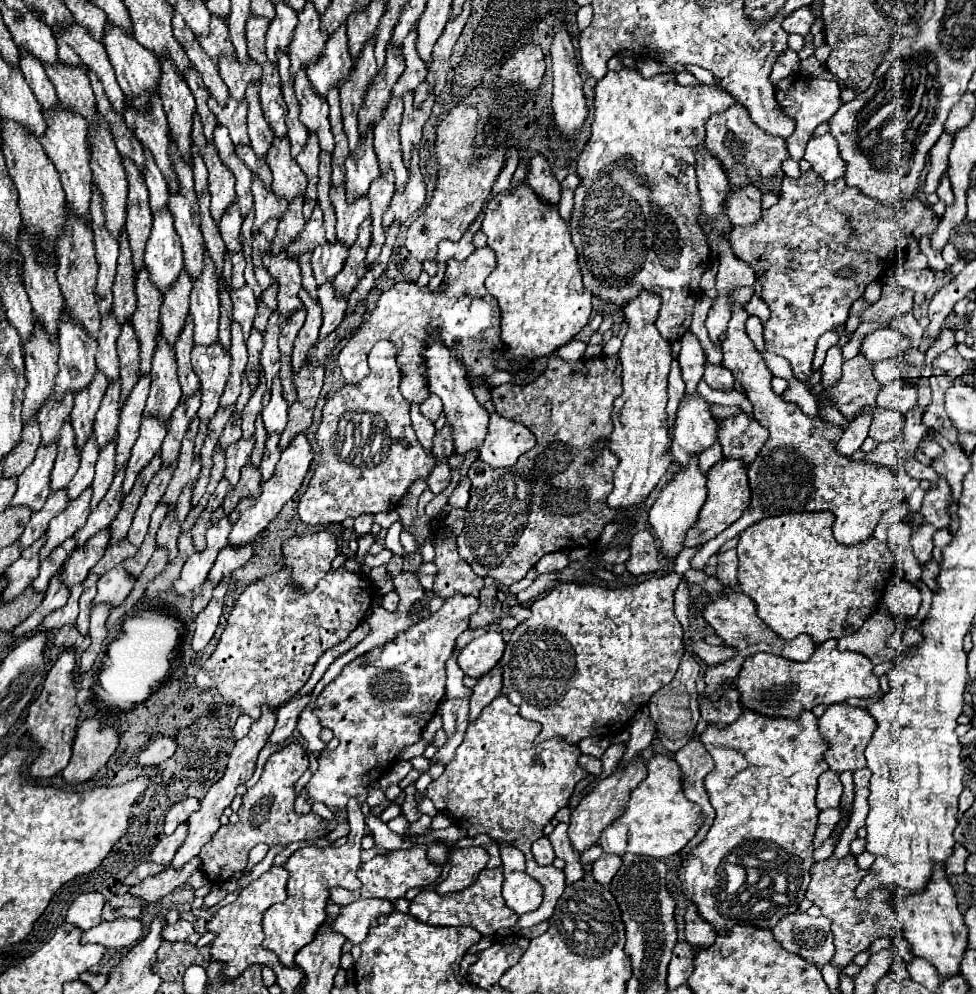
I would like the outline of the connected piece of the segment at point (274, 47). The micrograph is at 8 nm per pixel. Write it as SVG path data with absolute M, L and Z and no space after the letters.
M278 4L276 18L270 22L270 28L266 32L266 56L270 62L278 62L276 52L288 52L294 24L298 24L298 16L294 14L294 10L286 4Z

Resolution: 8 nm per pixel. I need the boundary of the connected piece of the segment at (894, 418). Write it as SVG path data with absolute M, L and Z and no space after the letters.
M862 408L861 412L872 414L870 437L878 442L888 442L904 430L904 416L890 408Z

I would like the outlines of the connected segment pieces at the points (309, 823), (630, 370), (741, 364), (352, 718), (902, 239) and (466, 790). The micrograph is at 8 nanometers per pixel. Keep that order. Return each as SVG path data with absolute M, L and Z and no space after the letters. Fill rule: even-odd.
M290 742L288 746L280 748L268 758L258 784L248 788L248 792L242 796L242 806L238 810L240 820L236 824L220 826L218 832L212 836L212 840L200 852L202 870L206 872L210 882L214 884L226 882L234 872L244 870L248 862L248 852L260 842L268 846L290 844L298 840L310 840L328 832L320 816L313 812L298 816L294 812L296 800L294 784L306 770L308 770L308 754L298 742Z
M640 292L634 300L628 300L622 306L622 316L628 324L628 332L620 348L624 392L614 402L614 432L610 434L610 450L620 458L620 466L614 472L614 490L606 502L610 508L624 508L628 518L636 514L640 502L652 492L672 464L672 458L664 456L670 442L666 422L666 360L672 362L672 352L670 344L662 340L656 328L658 310L660 296L656 292Z
M736 286L728 294L732 318L726 330L726 340L722 342L722 366L734 372L734 378L746 390L746 396L754 406L754 418L764 428L768 428L770 436L748 470L752 490L750 506L730 528L726 528L722 534L718 534L706 546L700 548L700 552L692 558L694 570L702 570L708 564L708 558L718 554L722 544L732 540L742 530L750 528L752 524L764 518L786 512L832 510L836 516L834 538L846 546L854 546L870 540L882 514L894 502L904 500L904 492L896 480L896 474L888 466L840 456L836 452L836 444L844 432L840 426L808 418L796 404L784 402L772 390L772 372L768 370L764 358L746 334L746 320L750 318L750 314L746 312L746 304L752 294L752 286Z
M458 594L458 596L450 596L450 598L444 602L444 606L442 606L438 612L434 612L428 620L418 622L416 626L412 626L412 628L408 628L406 632L398 634L392 642L384 644L382 648L372 648L370 652L358 656L358 660L346 664L346 668L342 670L342 674L338 676L338 680L334 680L332 684L328 684L328 686L320 692L320 696L318 696L318 700L316 700L316 716L320 718L320 724L322 724L324 728L330 728L330 730L334 732L334 736L340 740L340 744L338 744L336 750L332 750L332 752L324 750L324 752L320 754L320 758L318 758L318 770L314 772L314 776L310 778L310 782L306 784L306 792L308 792L308 796L312 796L316 802L324 802L324 804L330 808L330 812L334 814L334 820L336 820L338 824L348 822L348 816L346 816L346 804L348 804L348 800L350 800L350 798L356 798L360 804L364 804L364 802L366 802L366 796L368 796L368 790L370 790L370 784L378 782L380 776L386 774L386 772L388 772L388 770L398 762L396 758L400 756L400 752L402 752L406 746L410 746L410 744L414 744L414 742L420 740L422 730L424 730L426 724L434 718L434 714L436 714L436 710L438 710L438 704L440 704L440 700L444 698L446 660L452 656L452 650L454 650L456 638L458 638L458 636L468 628L468 620L470 620L470 616L478 610L478 606L480 606L480 602L478 602L478 598L474 598L474 596L462 596L462 594Z
M828 184L828 188L800 188L800 186L782 186L780 202L768 210L764 210L762 220L756 226L734 226L730 234L730 242L734 254L750 264L756 274L766 272L762 300L770 306L772 318L764 326L766 350L778 356L784 356L792 364L794 378L798 382L806 382L812 376L812 360L816 352L816 342L824 332L844 334L848 310L856 298L864 294L866 284L878 280L890 262L890 252L906 250L906 236L914 234L932 236L936 224L932 222L932 210L924 206L919 199L907 202L907 213L896 212L892 206L886 206L858 188L850 188L844 184ZM844 266L856 268L854 278L840 278L836 272Z
M498 696L482 710L480 718L468 726L464 742L458 746L454 760L444 768L444 774L426 788L438 812L450 814L454 824L464 828L470 838L488 834L496 842L510 844L524 852L526 872L542 884L544 900L538 910L526 912L512 932L546 922L564 892L564 872L552 864L540 866L530 852L530 844L544 836L544 826L568 804L576 782L588 776L588 772L578 766L578 744L570 744L558 736L536 744L536 736L538 722L522 718L518 706L510 704L506 696Z

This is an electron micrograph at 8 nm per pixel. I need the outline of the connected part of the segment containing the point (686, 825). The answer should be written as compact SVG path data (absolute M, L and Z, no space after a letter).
M656 754L648 762L646 778L632 790L626 812L614 820L600 836L600 846L604 852L624 856L628 852L646 854L652 858L668 858L680 852L698 832L702 818L700 808L690 802L680 784L680 768L674 758L666 754Z

